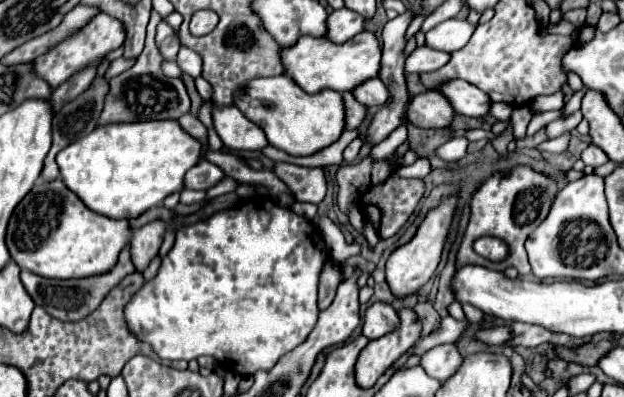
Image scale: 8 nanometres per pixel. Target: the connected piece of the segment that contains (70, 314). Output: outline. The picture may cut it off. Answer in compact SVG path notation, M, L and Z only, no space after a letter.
M129 247L121 251L119 255L119 263L105 275L97 275L97 277L87 277L87 279L69 279L69 281L53 281L53 279L45 279L45 277L37 277L35 273L29 271L21 271L21 283L27 289L27 293L31 295L33 303L43 307L51 317L61 319L61 321L79 321L83 317L87 317L89 313L93 313L99 303L103 301L103 297L129 273L133 273L135 267L131 263L129 257Z

